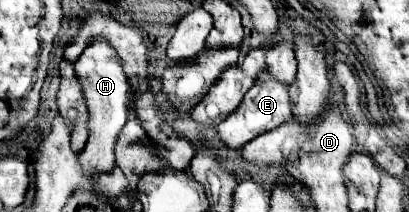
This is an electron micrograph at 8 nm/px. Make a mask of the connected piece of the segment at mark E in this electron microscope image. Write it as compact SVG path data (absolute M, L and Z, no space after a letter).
M267 70L259 72L257 82L251 86L251 90L243 96L239 108L235 112L231 112L219 126L219 140L225 146L231 148L239 148L243 144L247 144L251 138L273 130L275 126L287 122L287 118L291 118L291 102L289 102L289 94L287 94L287 86L281 84L273 74L269 74Z

